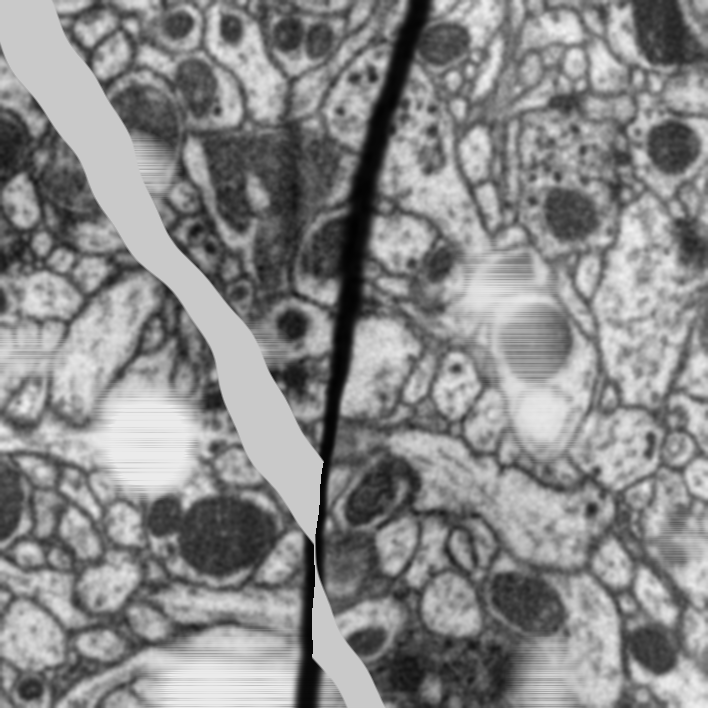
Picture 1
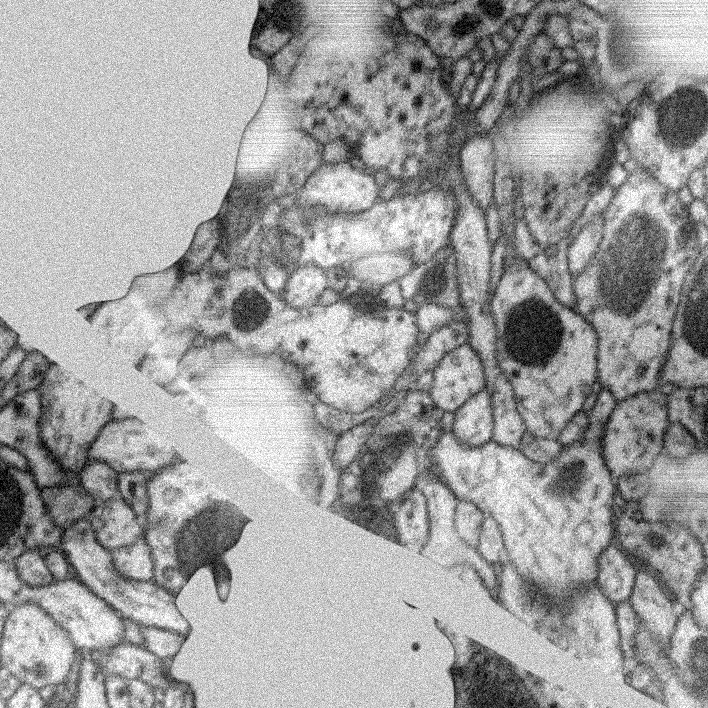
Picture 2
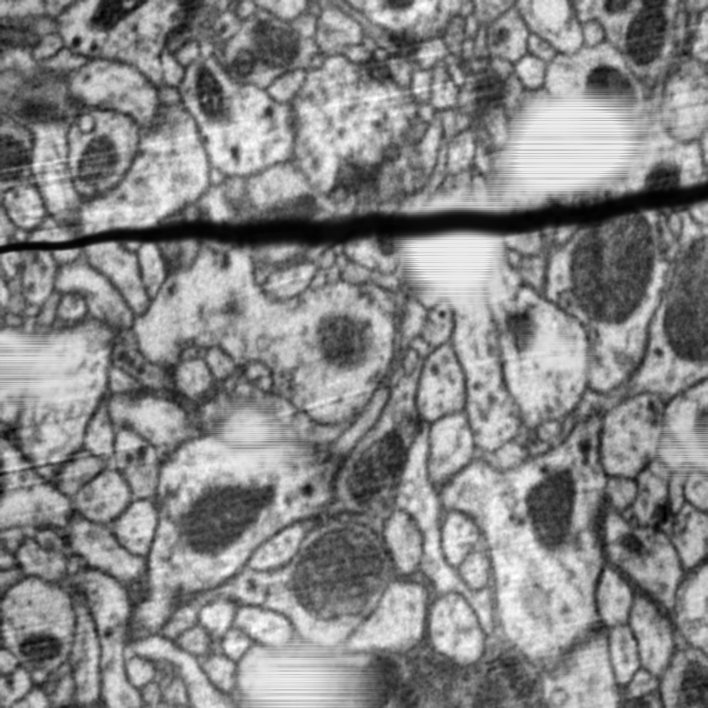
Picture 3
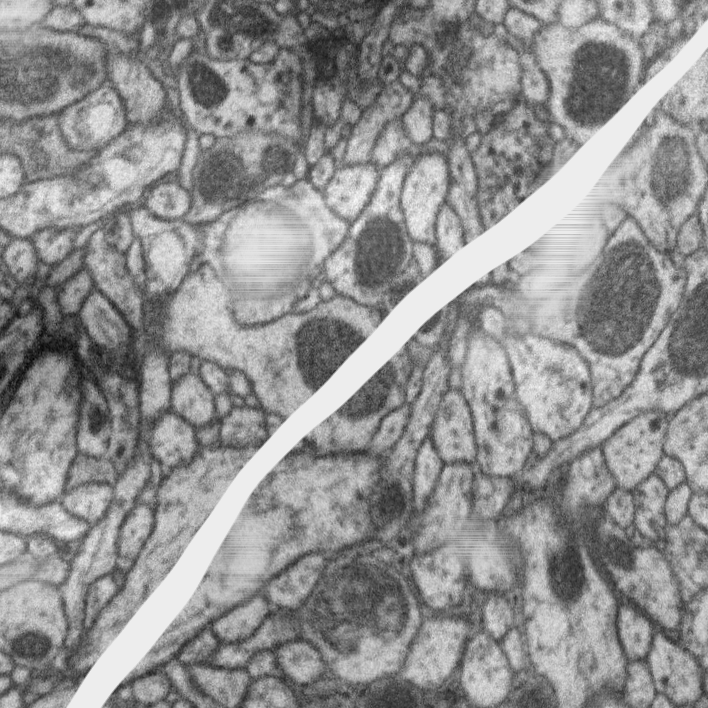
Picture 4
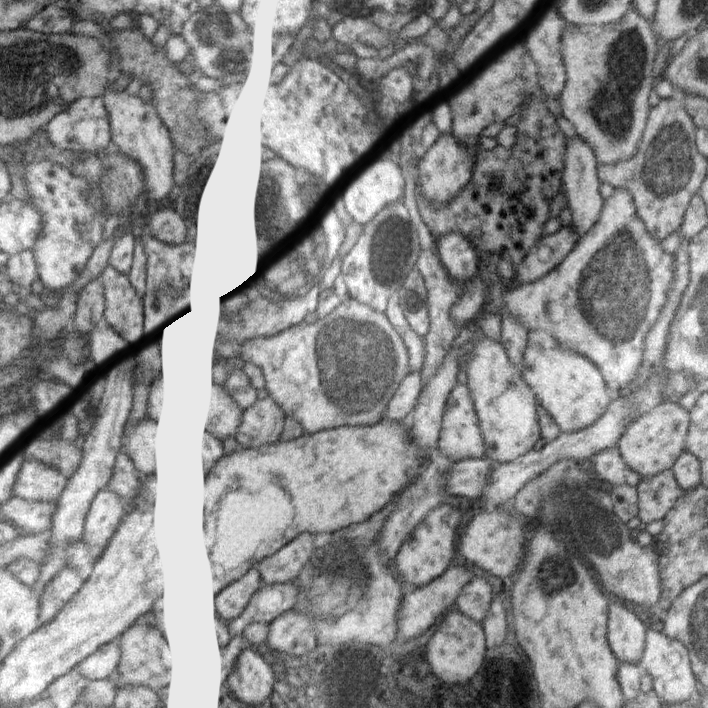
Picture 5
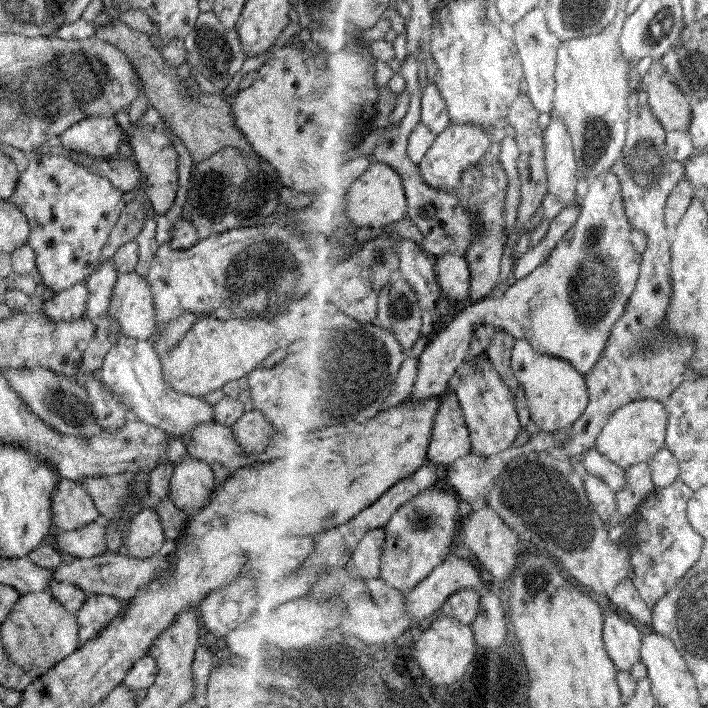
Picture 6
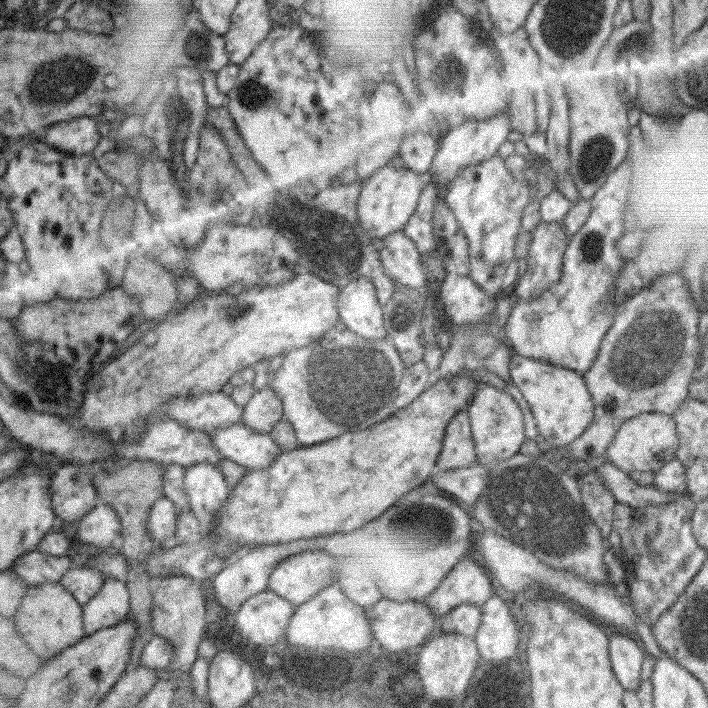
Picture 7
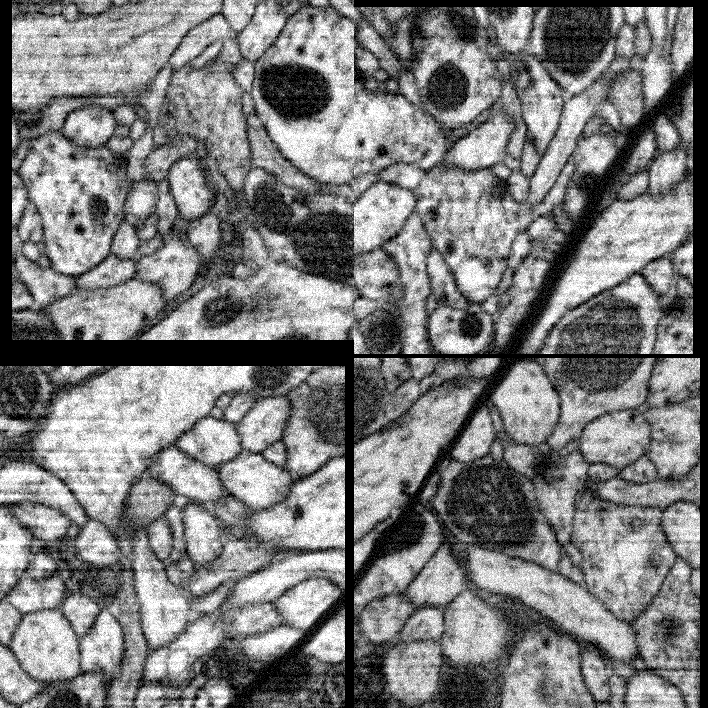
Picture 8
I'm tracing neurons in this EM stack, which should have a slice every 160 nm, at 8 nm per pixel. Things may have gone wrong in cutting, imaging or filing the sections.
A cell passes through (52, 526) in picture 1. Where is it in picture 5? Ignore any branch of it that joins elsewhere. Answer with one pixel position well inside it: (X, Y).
(65, 456)

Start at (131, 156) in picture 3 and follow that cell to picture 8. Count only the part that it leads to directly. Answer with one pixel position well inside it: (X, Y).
(89, 128)

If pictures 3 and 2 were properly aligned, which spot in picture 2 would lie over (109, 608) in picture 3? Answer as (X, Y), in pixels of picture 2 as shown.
(107, 633)

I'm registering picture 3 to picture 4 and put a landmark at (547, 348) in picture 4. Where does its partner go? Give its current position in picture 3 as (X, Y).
(536, 315)

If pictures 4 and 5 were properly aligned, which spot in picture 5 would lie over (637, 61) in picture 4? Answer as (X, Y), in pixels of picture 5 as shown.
(659, 54)

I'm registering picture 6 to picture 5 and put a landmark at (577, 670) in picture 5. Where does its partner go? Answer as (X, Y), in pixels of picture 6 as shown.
(572, 662)

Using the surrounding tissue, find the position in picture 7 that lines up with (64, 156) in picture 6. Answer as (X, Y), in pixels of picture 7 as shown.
(57, 149)

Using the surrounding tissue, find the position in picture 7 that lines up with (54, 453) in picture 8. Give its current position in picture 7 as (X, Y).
(67, 434)

